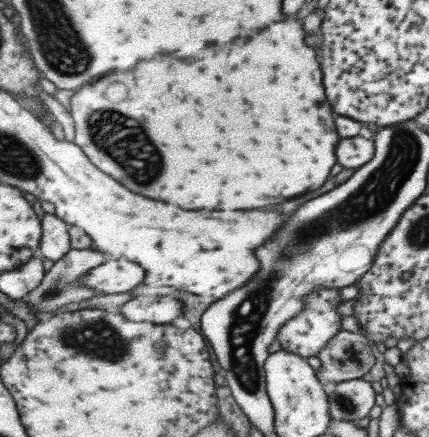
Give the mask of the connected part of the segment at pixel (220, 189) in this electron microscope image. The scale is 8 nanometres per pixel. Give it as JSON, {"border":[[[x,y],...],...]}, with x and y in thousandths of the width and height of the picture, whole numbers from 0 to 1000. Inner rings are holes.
{"border":[[[662,41],[662,48],[634,55],[625,78],[597,78],[587,96],[503,96],[503,105],[476,105],[476,114],[457,114],[457,124],[392,124],[382,114],[373,128],[326,142],[317,160],[252,165],[238,178],[228,178],[214,197],[196,197],[196,206],[172,215],[168,224],[163,252],[177,279],[172,325],[196,343],[196,352],[219,380],[268,407],[298,435],[359,453],[359,458],[415,462],[429,481],[485,481],[485,490],[499,490],[499,485],[522,485],[541,476],[555,481],[555,476],[648,471],[662,458],[676,458],[709,439],[741,435],[767,410],[769,389],[783,375],[783,334],[793,325],[793,311],[783,302],[774,247],[755,215],[751,160],[746,160],[746,146],[737,142],[739,114],[727,114],[709,101],[709,82],[706,46]],[[438,130],[445,130],[445,142],[434,142],[429,151],[429,133]]]}

